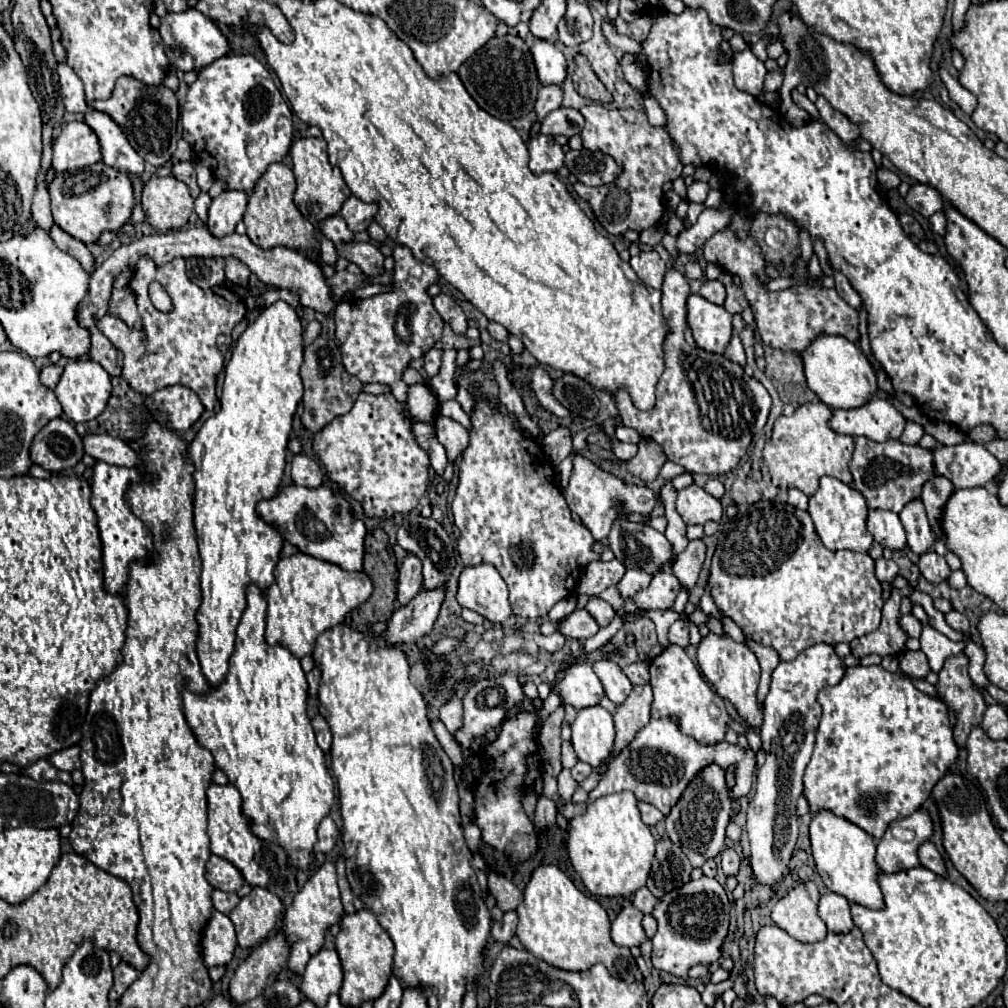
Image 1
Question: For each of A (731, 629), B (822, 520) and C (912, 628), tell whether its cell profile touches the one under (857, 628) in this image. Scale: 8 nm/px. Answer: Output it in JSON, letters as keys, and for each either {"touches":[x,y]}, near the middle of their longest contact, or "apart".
{"A":{"touches":[735,622]},"B":{"touches":[824,544]},"C":"apart"}

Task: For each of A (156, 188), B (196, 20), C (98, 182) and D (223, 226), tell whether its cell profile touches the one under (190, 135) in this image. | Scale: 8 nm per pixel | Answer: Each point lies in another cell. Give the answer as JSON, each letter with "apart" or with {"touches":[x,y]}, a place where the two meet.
{"A":"apart","B":{"touches":[214,60]},"C":"apart","D":{"touches":[238,189]}}

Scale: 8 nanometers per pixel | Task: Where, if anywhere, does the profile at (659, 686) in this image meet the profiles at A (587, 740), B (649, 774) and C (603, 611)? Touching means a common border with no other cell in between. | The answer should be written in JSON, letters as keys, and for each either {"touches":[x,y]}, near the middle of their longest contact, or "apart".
{"A":"apart","B":{"touches":[686,734]},"C":"apart"}

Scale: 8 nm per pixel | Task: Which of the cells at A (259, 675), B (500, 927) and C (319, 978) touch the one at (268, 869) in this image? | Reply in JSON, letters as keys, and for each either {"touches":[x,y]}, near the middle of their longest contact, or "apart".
{"A":{"touches":[254,832]},"B":"apart","C":"apart"}

